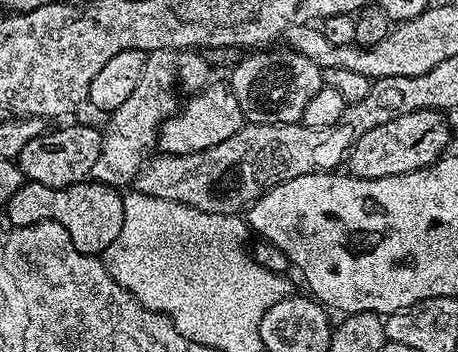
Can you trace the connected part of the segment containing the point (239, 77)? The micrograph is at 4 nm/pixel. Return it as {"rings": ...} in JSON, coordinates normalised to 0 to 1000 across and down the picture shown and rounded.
{"rings":[[[576,136],[550,148],[507,199],[502,253],[528,307],[535,349],[570,358],[572,352],[633,352],[655,347],[664,332],[668,295],[707,241],[707,216],[694,182],[677,159],[659,159],[646,142]]]}

